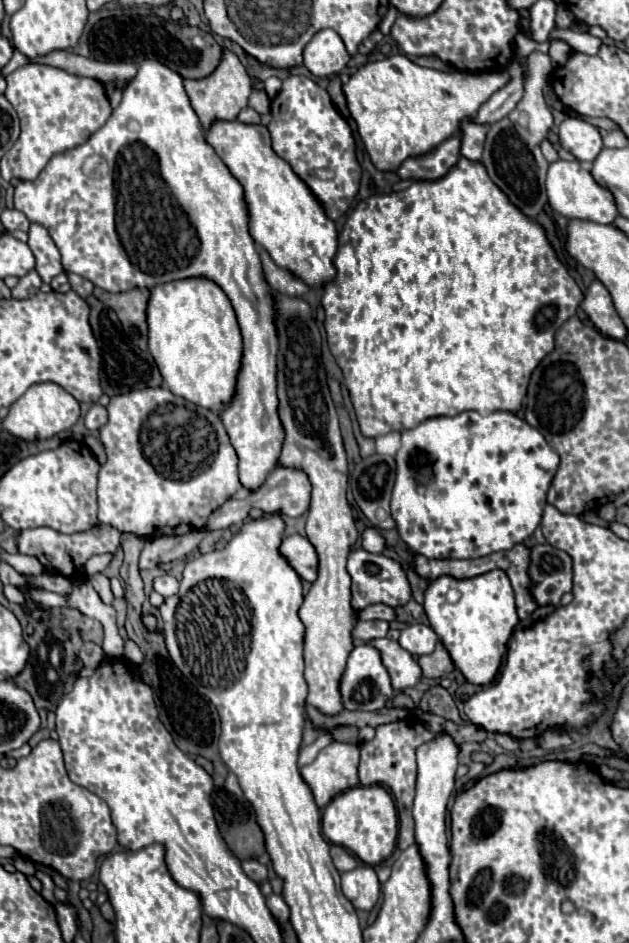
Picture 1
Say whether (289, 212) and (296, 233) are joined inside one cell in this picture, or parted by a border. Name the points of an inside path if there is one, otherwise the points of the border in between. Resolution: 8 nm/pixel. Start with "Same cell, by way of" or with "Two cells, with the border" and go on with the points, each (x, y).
Same cell, by way of (292, 222)

